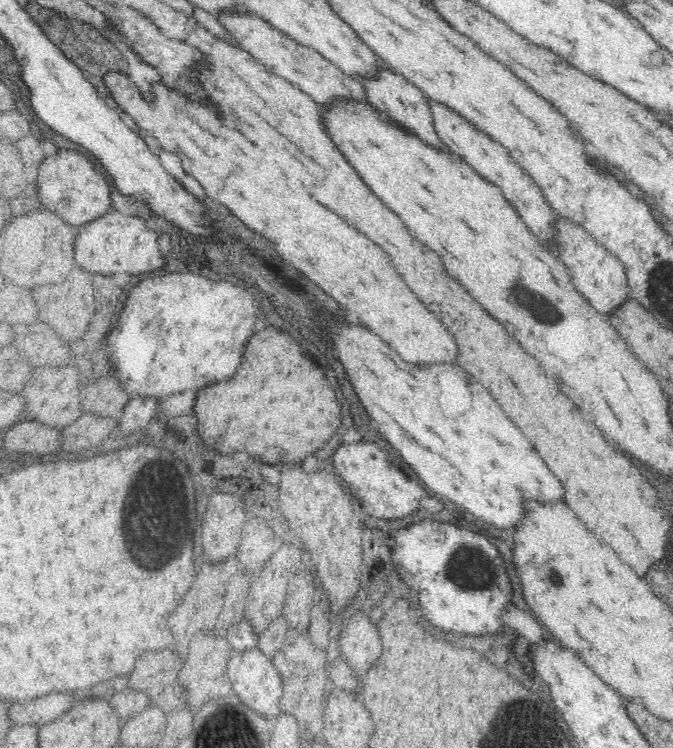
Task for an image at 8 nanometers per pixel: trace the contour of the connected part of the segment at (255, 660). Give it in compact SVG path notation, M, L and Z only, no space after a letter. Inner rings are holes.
M250 650L232 656L226 674L236 696L248 708L266 716L278 714L282 682L262 652Z

